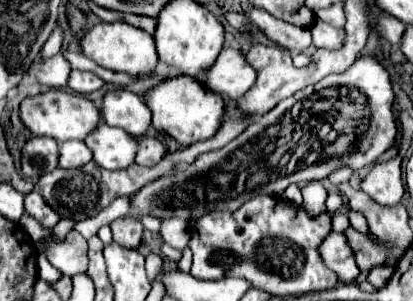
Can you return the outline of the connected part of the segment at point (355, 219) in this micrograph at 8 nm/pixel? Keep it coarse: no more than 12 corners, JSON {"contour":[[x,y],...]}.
{"contour":[[349,212],[351,226],[359,232],[369,234],[375,242],[379,242],[367,226],[367,220],[363,220],[363,214]]}

